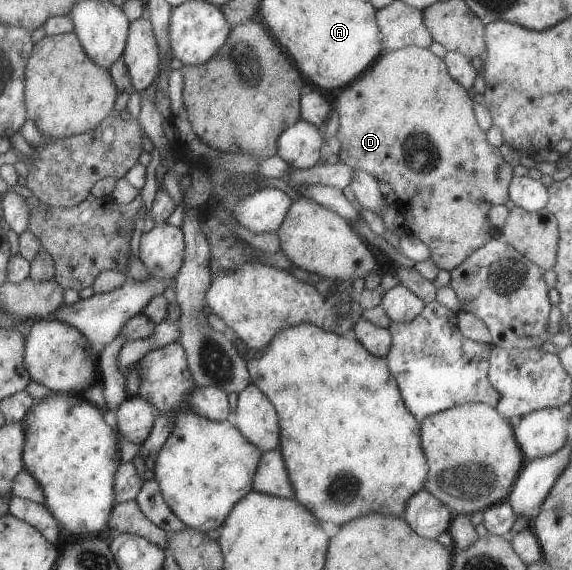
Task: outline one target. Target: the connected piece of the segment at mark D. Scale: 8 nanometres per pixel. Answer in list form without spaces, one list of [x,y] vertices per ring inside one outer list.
[[[415,46],[402,47],[398,50],[383,51],[375,60],[375,63],[368,68],[366,73],[362,73],[352,83],[342,87],[336,97],[336,115],[338,115],[338,130],[335,137],[340,142],[340,152],[338,160],[344,163],[352,170],[361,170],[370,173],[377,181],[387,183],[396,196],[395,205],[398,213],[402,217],[402,228],[409,236],[416,237],[418,241],[424,243],[430,251],[432,262],[438,268],[451,271],[457,267],[468,255],[471,255],[476,249],[492,240],[494,230],[490,226],[487,214],[490,207],[505,204],[508,198],[508,185],[512,179],[513,167],[506,163],[496,147],[488,144],[485,132],[478,127],[474,119],[473,105],[474,100],[470,98],[468,90],[464,89],[454,82],[454,79],[448,75],[446,65],[443,59],[436,57],[427,48]]]

